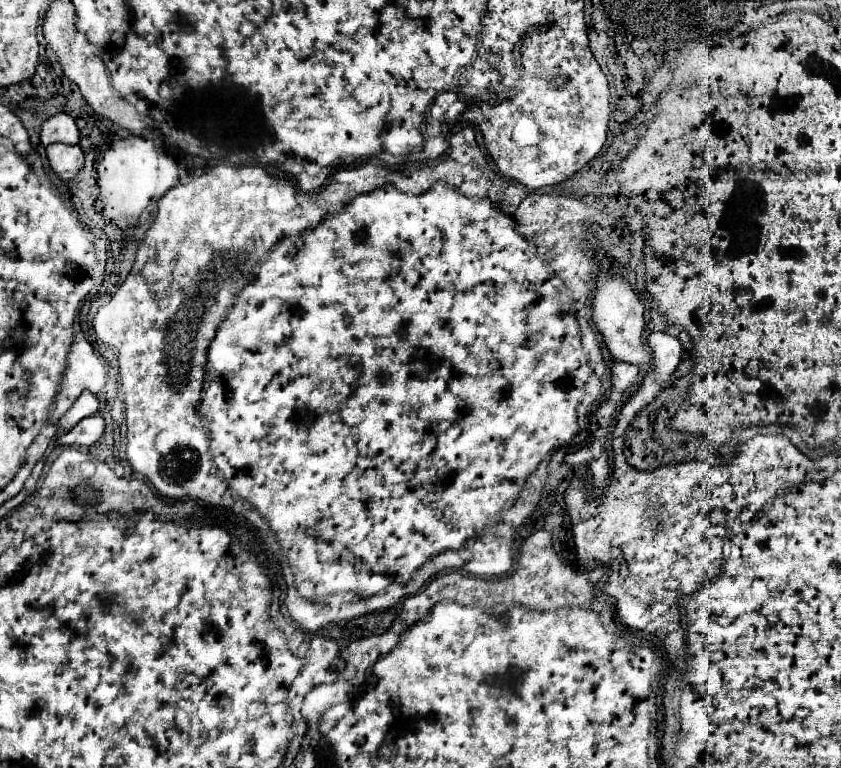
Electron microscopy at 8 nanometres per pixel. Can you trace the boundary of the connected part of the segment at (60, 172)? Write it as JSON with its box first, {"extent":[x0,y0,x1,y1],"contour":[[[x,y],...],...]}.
{"extent":[47,144,83,180],"contour":[[[49,144],[47,158],[51,170],[61,180],[71,180],[83,168],[83,150],[81,146],[67,146],[67,144]]]}

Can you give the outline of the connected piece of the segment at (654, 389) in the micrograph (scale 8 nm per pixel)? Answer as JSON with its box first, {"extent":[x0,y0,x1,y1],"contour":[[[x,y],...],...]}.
{"extent":[629,332,681,402],"contour":[[[651,332],[647,336],[647,344],[651,346],[653,368],[645,374],[639,390],[631,396],[629,402],[651,402],[681,360],[681,344],[675,336],[669,336],[665,332]]]}

